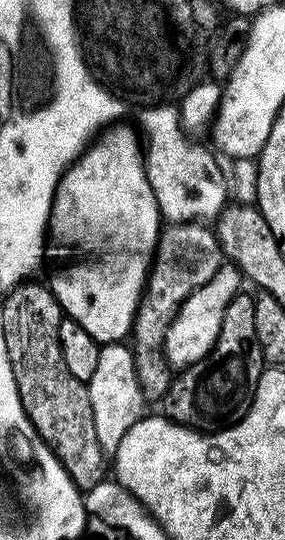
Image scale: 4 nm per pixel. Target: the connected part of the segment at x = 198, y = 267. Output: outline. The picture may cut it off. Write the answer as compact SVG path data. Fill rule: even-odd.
M195 221L189 223L173 223L165 226L160 233L160 241L156 245L156 254L152 261L152 266L148 272L148 281L144 288L143 295L140 296L140 306L136 309L136 319L132 322L130 332L130 348L136 363L136 376L140 379L140 389L145 400L163 400L164 394L168 392L170 382L169 366L161 357L164 346L164 334L167 333L176 311L181 307L189 295L197 287L206 285L214 277L214 273L222 265L222 252L220 242L216 240L215 230L203 222Z

